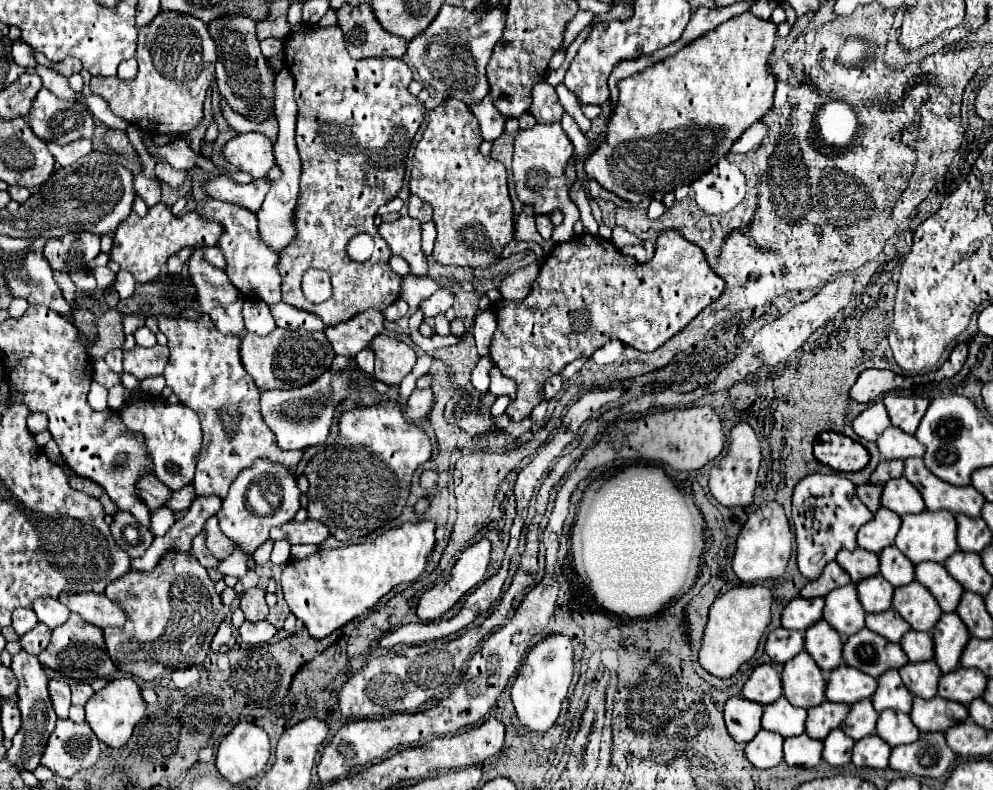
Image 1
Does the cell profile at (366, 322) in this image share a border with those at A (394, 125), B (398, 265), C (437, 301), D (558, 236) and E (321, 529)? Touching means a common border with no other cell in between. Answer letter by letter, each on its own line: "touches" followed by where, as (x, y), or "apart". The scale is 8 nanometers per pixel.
A: touches (354, 316)
B: apart
C: apart
D: apart
E: apart

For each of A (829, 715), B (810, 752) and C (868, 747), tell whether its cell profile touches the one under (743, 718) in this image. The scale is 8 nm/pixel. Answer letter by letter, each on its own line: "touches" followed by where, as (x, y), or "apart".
A: apart
B: apart
C: apart

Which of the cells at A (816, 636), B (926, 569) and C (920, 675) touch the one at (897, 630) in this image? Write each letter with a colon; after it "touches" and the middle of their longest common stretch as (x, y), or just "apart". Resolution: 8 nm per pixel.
A: apart
B: apart
C: apart

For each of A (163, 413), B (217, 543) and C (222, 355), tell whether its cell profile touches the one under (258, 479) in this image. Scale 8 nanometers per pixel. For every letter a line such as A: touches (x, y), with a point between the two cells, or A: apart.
A: apart
B: touches (228, 538)
C: touches (250, 466)

